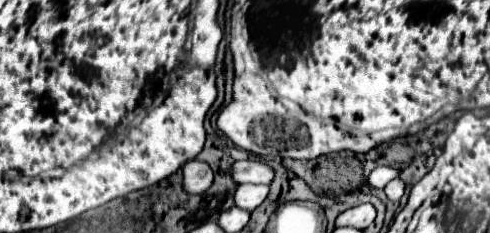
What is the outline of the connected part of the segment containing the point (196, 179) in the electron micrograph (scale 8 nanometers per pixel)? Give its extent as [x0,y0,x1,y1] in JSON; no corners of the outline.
[183,160,213,194]

